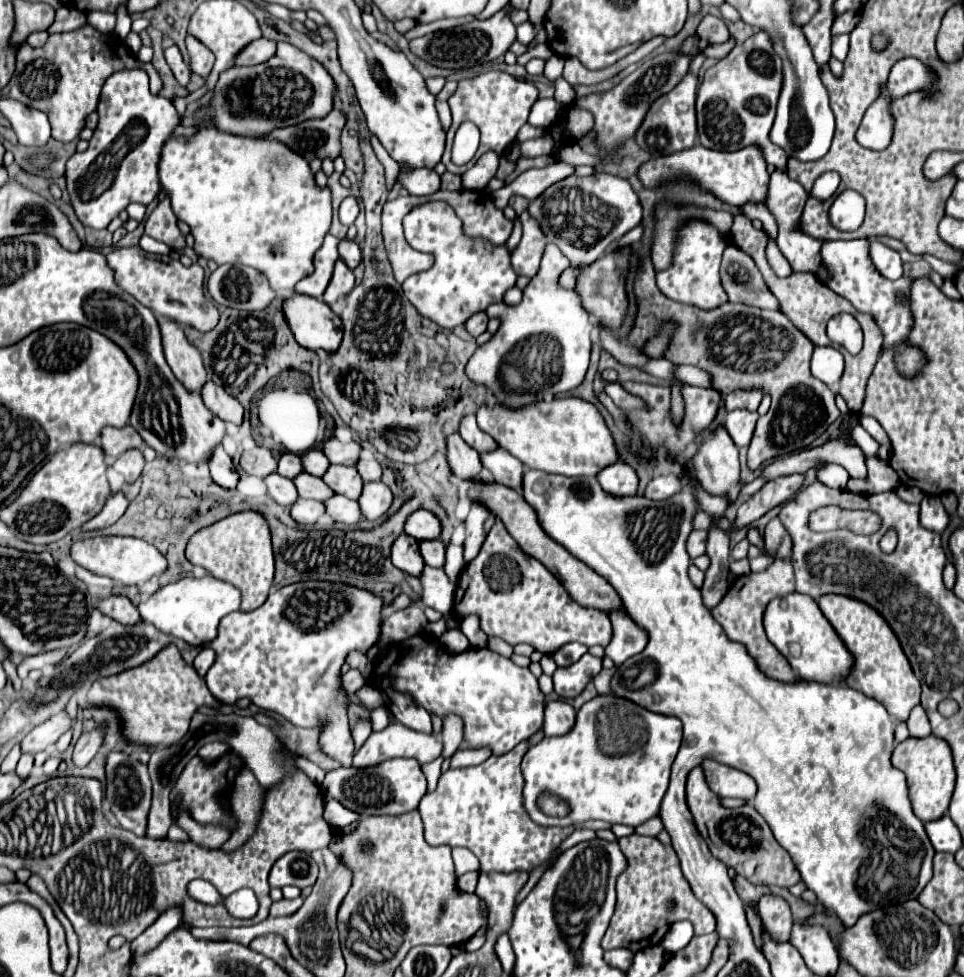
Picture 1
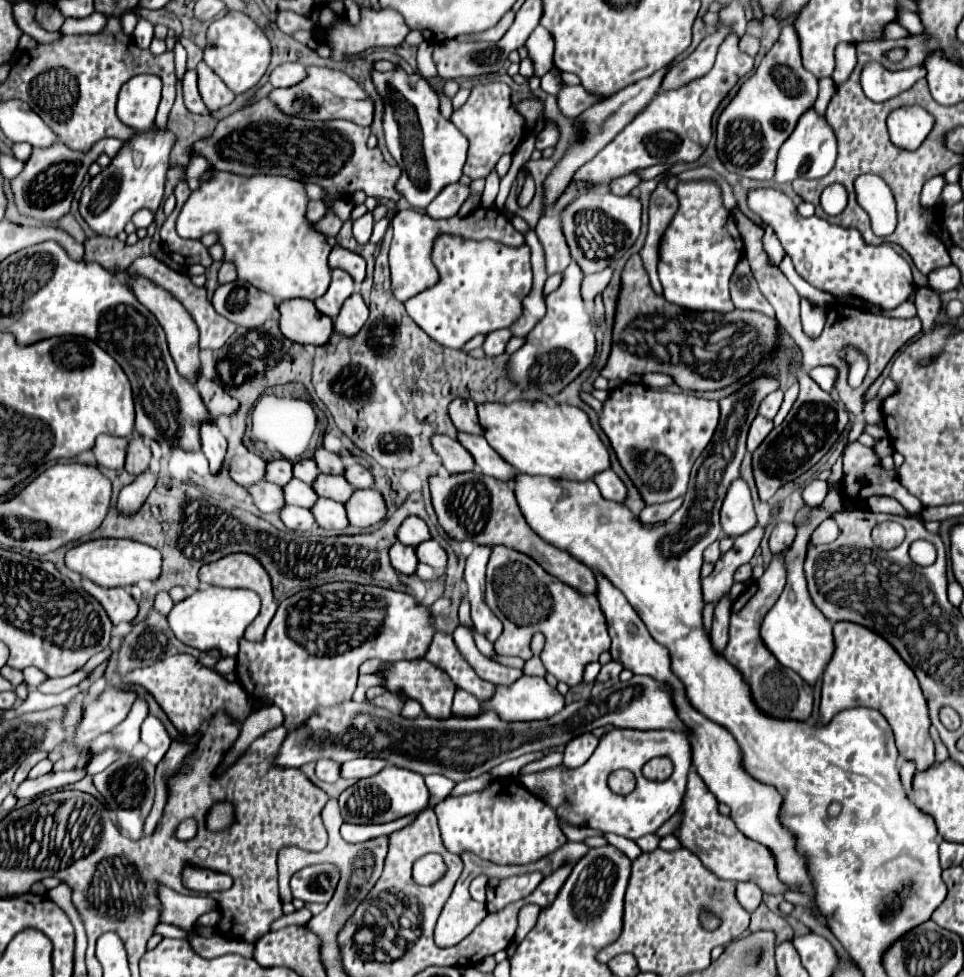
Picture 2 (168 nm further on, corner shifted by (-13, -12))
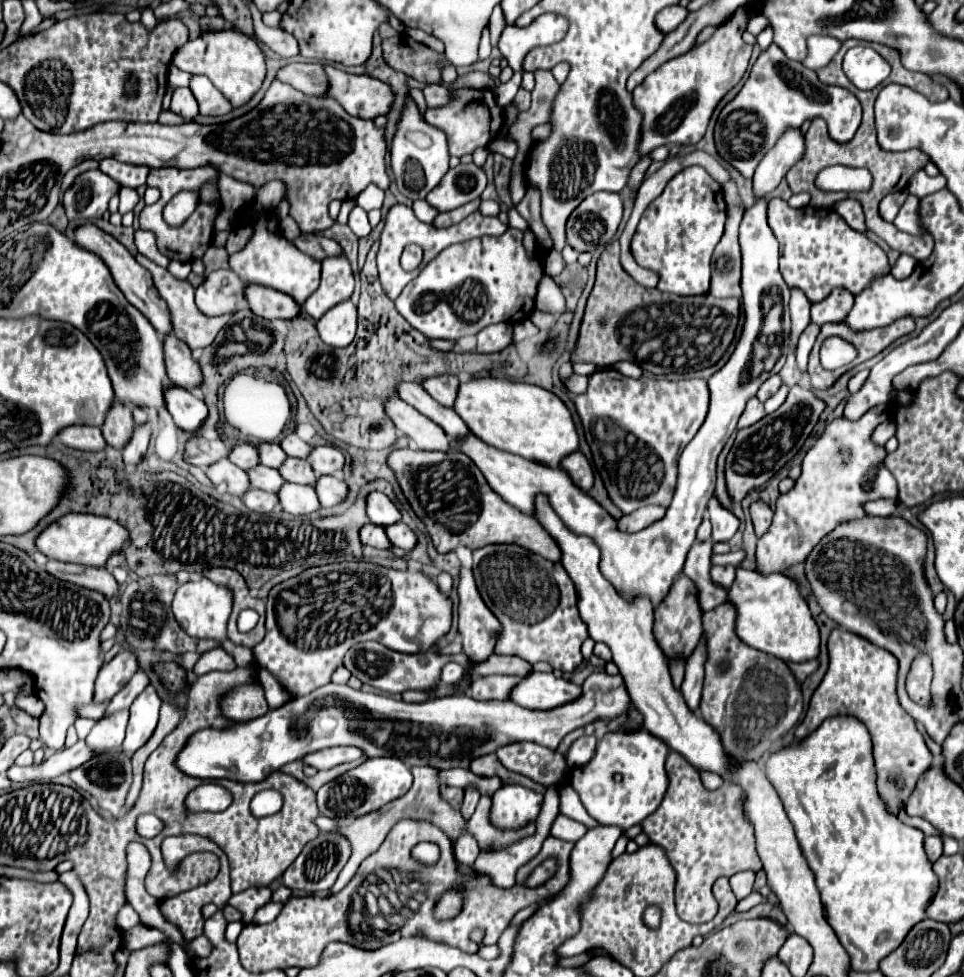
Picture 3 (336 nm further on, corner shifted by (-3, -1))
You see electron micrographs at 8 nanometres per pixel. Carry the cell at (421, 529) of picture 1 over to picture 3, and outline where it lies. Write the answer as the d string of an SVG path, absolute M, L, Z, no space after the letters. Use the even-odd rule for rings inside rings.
M370 493L368 497L368 517L374 525L388 527L402 519L402 513L384 493Z

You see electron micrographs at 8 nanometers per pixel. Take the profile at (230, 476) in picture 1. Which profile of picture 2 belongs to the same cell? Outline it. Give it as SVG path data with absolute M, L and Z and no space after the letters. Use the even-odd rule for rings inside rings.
M208 420L200 424L200 446L202 446L202 454L210 462L210 472L216 474L222 468L226 456L226 438L222 436L216 420Z

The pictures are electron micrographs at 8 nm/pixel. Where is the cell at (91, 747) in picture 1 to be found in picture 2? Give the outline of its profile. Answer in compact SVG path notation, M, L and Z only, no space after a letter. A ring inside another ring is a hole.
M138 698L134 702L134 706L130 708L124 722L120 722L114 730L92 740L91 754L96 754L104 748L116 748L116 750L120 750L136 760L144 760L148 754L148 748L140 740L140 726L142 726L146 716L148 716L148 702L144 698Z

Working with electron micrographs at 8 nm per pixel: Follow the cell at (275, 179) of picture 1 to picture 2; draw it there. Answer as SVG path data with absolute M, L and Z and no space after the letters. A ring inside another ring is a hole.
M214 172L214 178L206 184L200 184L198 192L192 192L186 204L180 210L176 220L176 232L182 238L200 240L208 232L216 232L220 236L220 244L224 246L224 262L234 262L238 268L238 278L248 280L262 292L270 292L278 302L290 298L306 298L316 300L326 294L330 286L330 268L328 254L330 246L326 244L326 236L316 232L314 226L306 220L306 192L304 186L296 180L282 176L236 176L228 172Z

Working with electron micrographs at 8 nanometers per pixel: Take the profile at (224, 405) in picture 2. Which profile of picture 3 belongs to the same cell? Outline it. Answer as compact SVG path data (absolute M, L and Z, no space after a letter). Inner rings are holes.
M174 335L164 337L164 353L166 353L166 369L172 381L182 389L194 389L202 383L202 369L198 361L194 361L190 347Z

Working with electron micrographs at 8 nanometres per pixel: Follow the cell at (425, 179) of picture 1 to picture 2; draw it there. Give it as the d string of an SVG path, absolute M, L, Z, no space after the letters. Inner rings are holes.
M460 182L450 184L438 194L438 198L426 208L426 212L432 218L452 218L458 214L460 206L470 198L470 194L472 194L470 186L464 186Z

